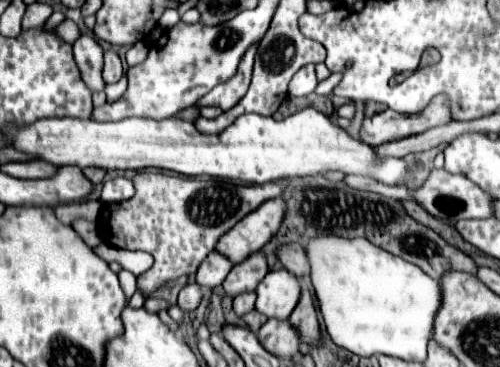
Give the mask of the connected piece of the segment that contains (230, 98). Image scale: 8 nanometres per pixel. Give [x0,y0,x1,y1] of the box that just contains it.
[198,43,258,111]

